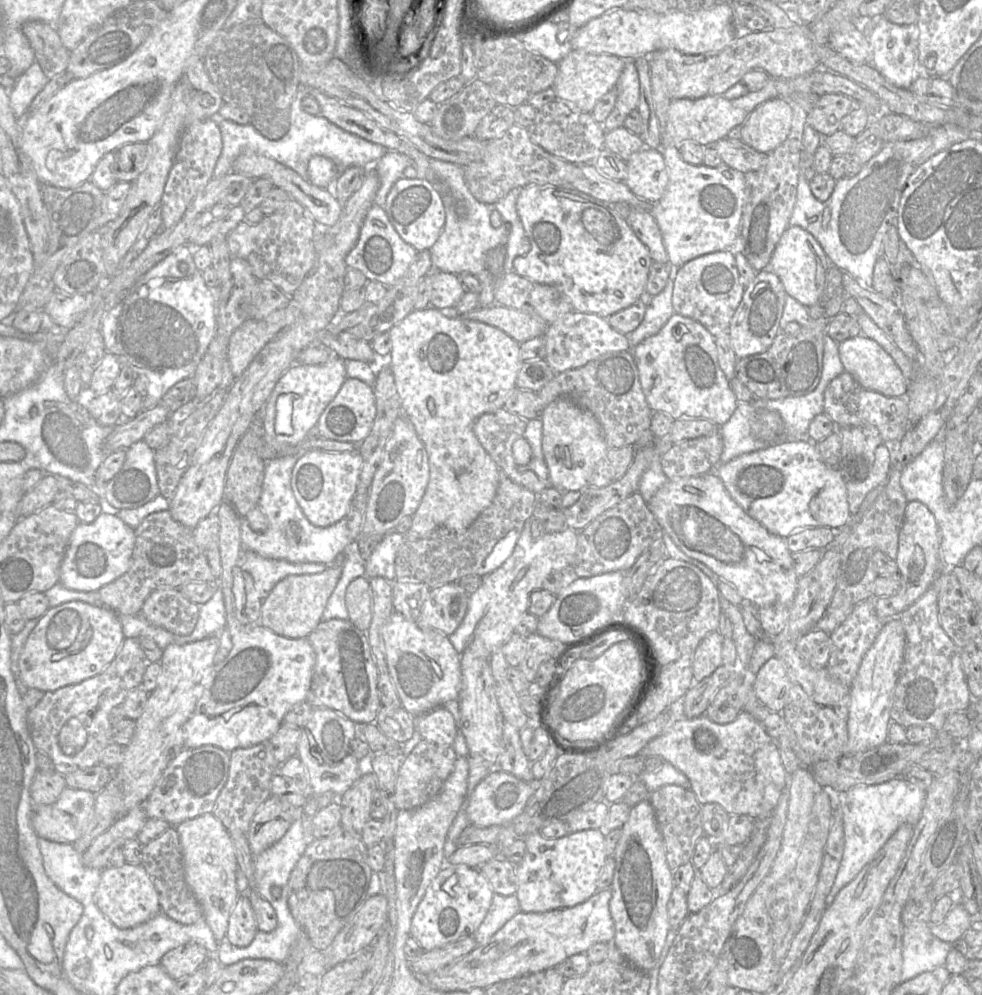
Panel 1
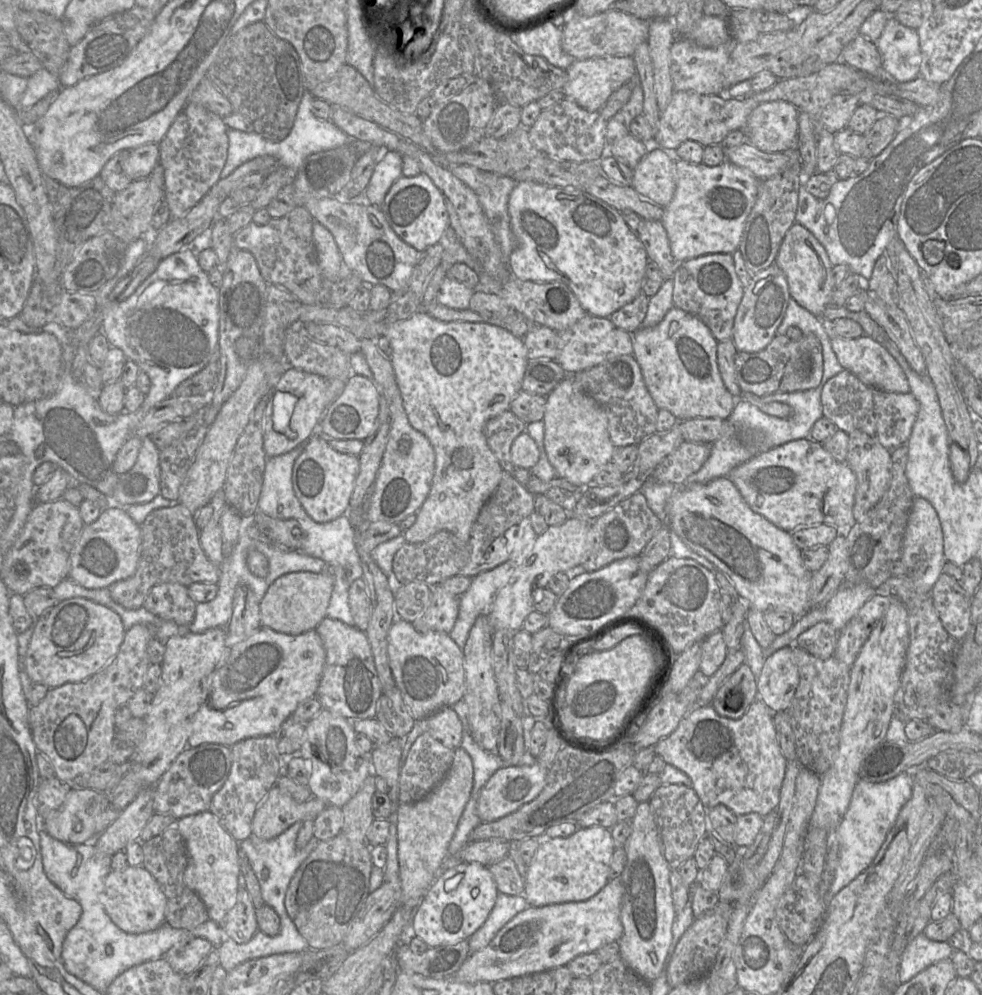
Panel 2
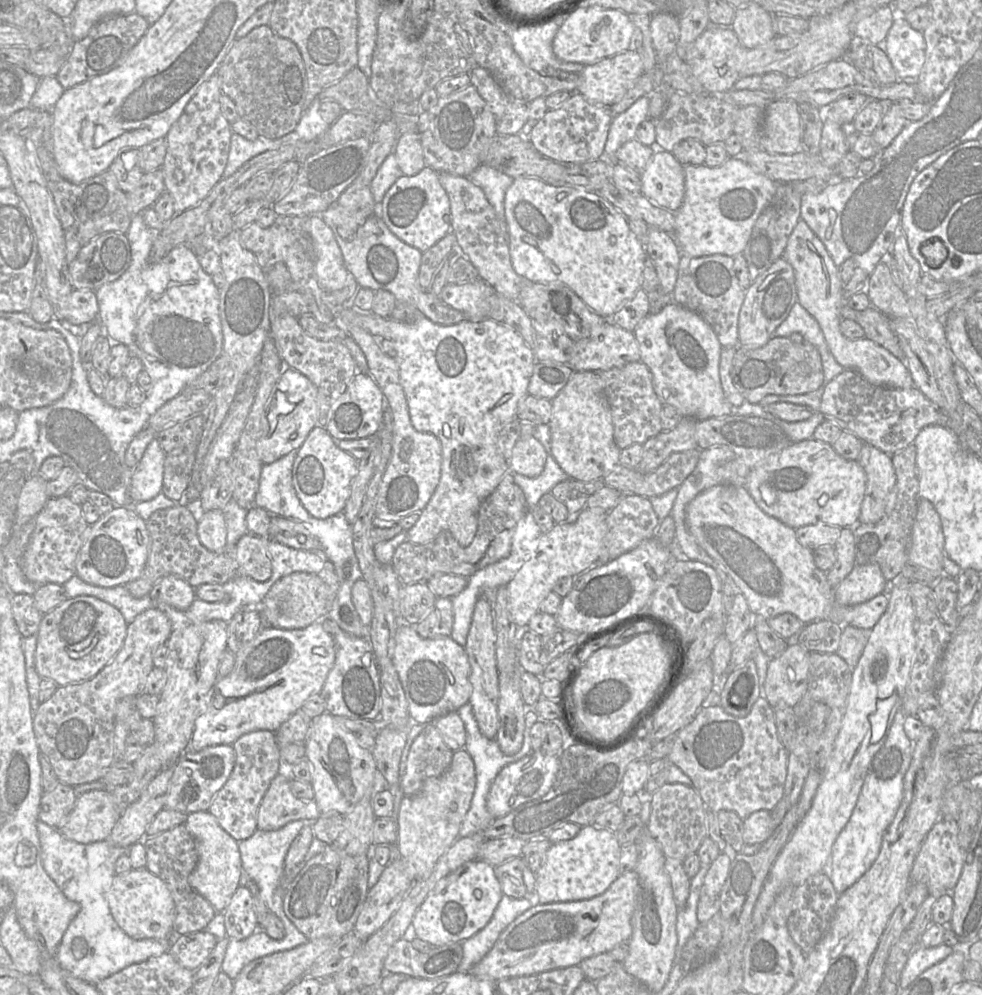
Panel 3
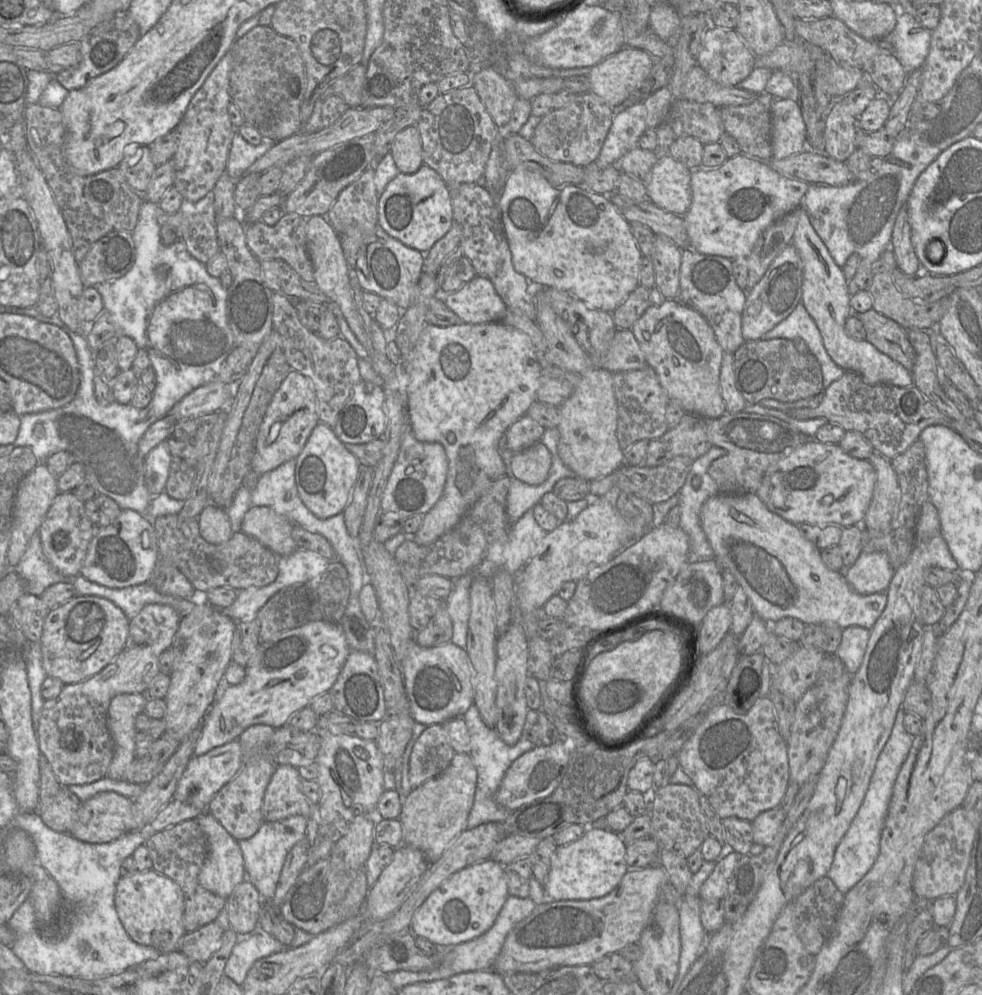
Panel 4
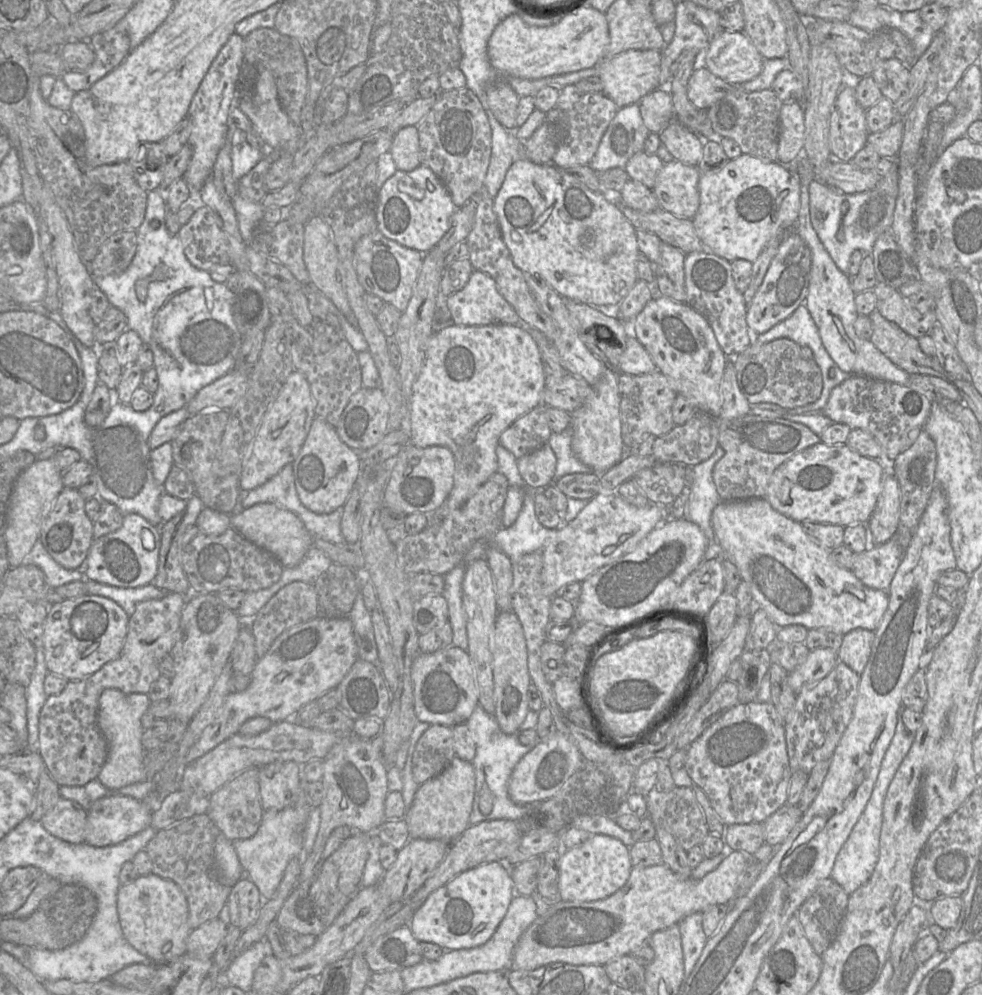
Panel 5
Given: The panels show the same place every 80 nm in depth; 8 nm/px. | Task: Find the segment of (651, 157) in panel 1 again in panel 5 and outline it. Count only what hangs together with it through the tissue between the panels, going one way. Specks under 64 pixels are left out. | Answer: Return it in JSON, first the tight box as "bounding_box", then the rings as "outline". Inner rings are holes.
{"bounding_box":[652,159,701,219],"outline":[[[673,159],[657,173],[652,192],[659,207],[678,218],[692,219],[700,204],[698,182],[701,172]]]}

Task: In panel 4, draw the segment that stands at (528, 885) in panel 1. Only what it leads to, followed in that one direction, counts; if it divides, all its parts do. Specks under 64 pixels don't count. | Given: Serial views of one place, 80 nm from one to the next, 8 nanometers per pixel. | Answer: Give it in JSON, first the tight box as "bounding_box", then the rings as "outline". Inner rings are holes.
{"bounding_box":[543,827,628,901],"outline":[[[588,827],[581,838],[558,846],[552,855],[551,868],[543,888],[552,901],[589,900],[610,893],[628,871],[626,844],[609,829]]]}

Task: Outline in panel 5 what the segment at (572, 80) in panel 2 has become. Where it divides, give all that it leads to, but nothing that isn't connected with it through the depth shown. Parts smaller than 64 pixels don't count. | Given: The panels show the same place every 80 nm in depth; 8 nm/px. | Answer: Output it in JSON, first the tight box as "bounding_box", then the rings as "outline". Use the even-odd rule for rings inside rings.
{"bounding_box":[597,50,661,108],"outline":[[[627,50],[597,65],[597,75],[603,82],[603,93],[619,108],[638,104],[650,92],[659,88],[661,50]]]}

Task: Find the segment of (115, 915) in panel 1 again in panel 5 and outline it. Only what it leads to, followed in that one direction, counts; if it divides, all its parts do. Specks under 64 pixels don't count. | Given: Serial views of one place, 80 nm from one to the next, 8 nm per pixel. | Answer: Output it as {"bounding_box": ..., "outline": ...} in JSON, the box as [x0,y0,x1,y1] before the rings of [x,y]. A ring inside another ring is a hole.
{"bounding_box":[117,873,191,965],"outline":[[[151,873],[121,885],[117,910],[126,940],[139,953],[152,959],[153,964],[164,965],[186,954],[186,939],[191,931],[188,903],[181,888],[172,880]]]}

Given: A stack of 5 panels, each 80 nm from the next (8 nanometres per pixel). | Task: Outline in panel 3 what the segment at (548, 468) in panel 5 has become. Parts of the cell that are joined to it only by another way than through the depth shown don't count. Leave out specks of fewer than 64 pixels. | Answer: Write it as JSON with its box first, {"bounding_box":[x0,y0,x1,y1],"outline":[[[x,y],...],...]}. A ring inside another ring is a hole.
{"bounding_box":[510,435,547,478],"outline":[[[533,435],[520,437],[512,452],[510,470],[528,478],[538,477],[544,470],[547,452]]]}

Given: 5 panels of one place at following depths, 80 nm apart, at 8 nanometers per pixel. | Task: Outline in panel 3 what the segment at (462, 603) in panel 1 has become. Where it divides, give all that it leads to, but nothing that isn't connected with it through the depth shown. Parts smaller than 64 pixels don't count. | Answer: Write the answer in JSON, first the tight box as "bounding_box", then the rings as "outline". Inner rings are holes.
{"bounding_box":[414,597,453,638],"outline":[[[437,597],[433,608],[414,627],[422,638],[451,636],[453,619],[451,598]]]}

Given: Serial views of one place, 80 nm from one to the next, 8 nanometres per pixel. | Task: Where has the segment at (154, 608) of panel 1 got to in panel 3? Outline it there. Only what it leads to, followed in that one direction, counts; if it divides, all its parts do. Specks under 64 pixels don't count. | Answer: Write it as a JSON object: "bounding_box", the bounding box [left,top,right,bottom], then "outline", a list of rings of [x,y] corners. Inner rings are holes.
{"bounding_box":[149,575,196,610],"outline":[[[177,575],[161,578],[149,593],[156,604],[166,604],[178,610],[188,609],[196,599],[196,590]]]}

